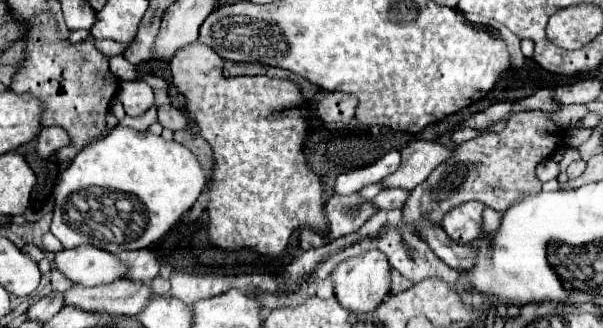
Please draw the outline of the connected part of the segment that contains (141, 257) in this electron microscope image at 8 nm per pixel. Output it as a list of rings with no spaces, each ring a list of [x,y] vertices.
[[[142,248],[142,250],[122,250],[116,256],[130,266],[130,270],[128,270],[126,276],[130,280],[134,280],[134,282],[150,284],[158,276],[160,260],[148,248]]]

